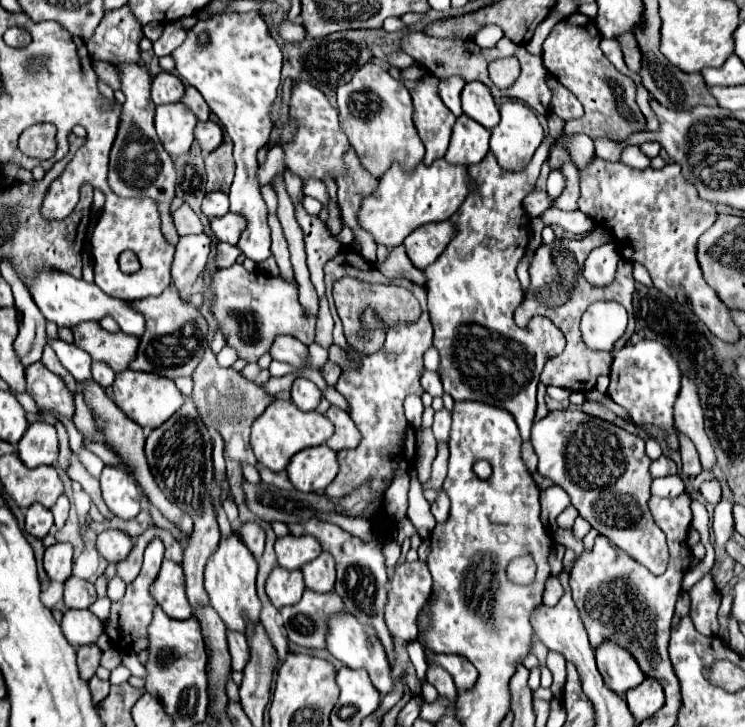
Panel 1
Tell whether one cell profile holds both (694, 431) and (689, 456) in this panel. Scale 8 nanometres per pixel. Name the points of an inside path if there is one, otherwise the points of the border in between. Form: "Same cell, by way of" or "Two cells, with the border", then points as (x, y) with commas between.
Two cells, with the border (679, 434), (685, 435), (694, 444), (694, 447), (698, 452), (699, 460), (703, 470)

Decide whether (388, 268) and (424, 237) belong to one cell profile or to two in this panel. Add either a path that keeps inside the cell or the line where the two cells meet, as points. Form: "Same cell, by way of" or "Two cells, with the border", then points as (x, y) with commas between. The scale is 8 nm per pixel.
Two cells, with the border (403, 244), (406, 253), (408, 254), (410, 261), (412, 262), (412, 265), (415, 265), (416, 269), (421, 269), (424, 272)

